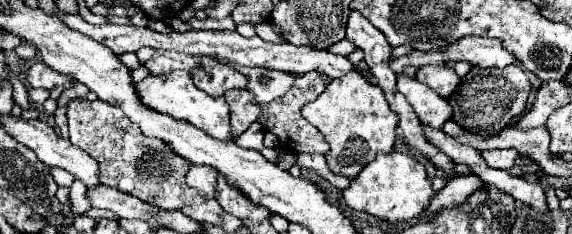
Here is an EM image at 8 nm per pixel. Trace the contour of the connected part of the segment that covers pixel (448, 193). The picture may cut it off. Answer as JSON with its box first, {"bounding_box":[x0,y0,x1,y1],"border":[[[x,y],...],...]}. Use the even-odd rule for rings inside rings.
{"bounding_box":[425,173,487,215],"border":[[[469,173],[465,177],[451,177],[447,187],[443,191],[439,191],[437,197],[431,201],[431,207],[427,207],[425,215],[437,213],[445,207],[457,207],[467,199],[467,195],[473,195],[477,189],[483,189],[485,185],[487,183],[473,173]]]}

